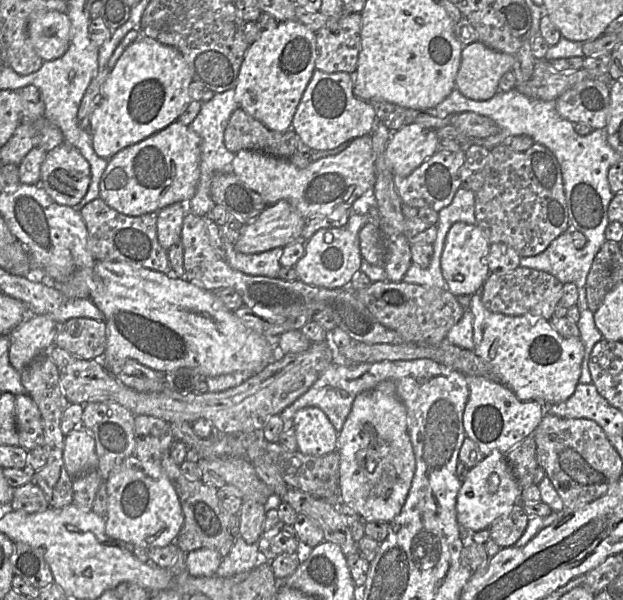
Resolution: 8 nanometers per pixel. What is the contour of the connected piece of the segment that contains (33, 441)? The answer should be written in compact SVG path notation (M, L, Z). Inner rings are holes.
M27 394L16 396L16 423L21 447L30 451L42 445L41 413L37 404Z

